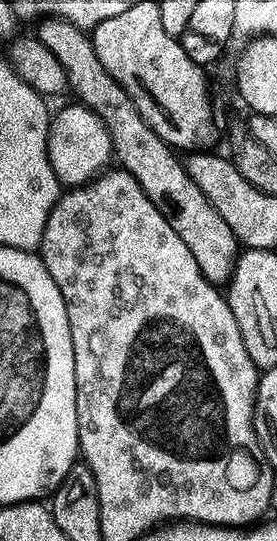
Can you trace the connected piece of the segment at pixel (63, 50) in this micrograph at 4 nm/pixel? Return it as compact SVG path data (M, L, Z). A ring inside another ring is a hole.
M55 16L43 19L37 28L38 41L48 46L48 50L56 54L60 66L64 66L70 83L69 89L78 95L75 96L77 103L94 111L107 126L113 155L117 162L119 160L122 163L119 165L130 172L136 182L140 182L148 198L152 198L164 218L168 218L172 230L184 238L184 246L192 250L192 258L196 258L196 266L200 266L204 278L215 286L225 285L234 273L234 263L240 255L238 239L232 230L228 230L228 222L224 222L208 198L204 198L200 186L192 182L179 153L166 144L160 134L148 126L148 122L144 122L140 110L136 110L136 102L127 94L124 86L120 86L120 82L116 82L116 78L104 70L104 62L100 62L100 54L96 54L93 39L83 29Z

